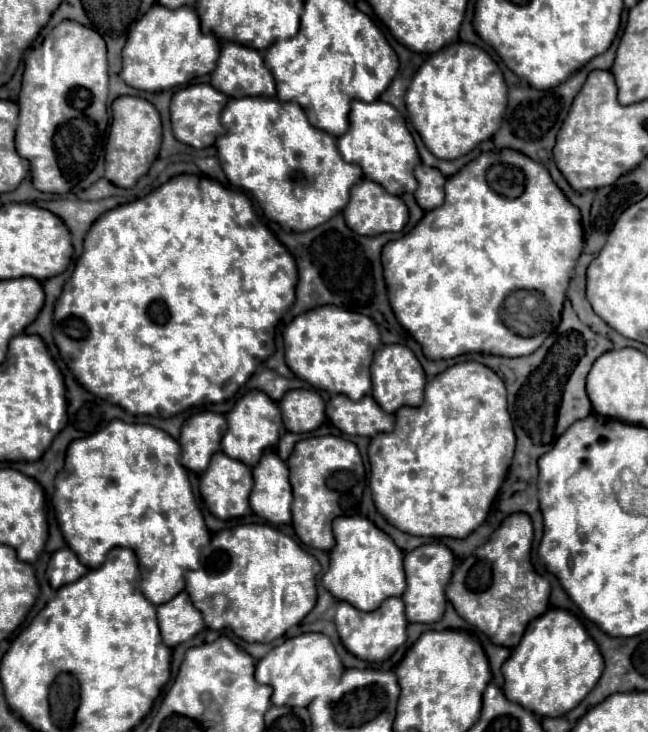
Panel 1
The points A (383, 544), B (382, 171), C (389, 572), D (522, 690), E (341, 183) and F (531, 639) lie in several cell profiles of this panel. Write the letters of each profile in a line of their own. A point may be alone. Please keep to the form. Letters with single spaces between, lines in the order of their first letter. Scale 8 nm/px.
A C
B
D F
E

